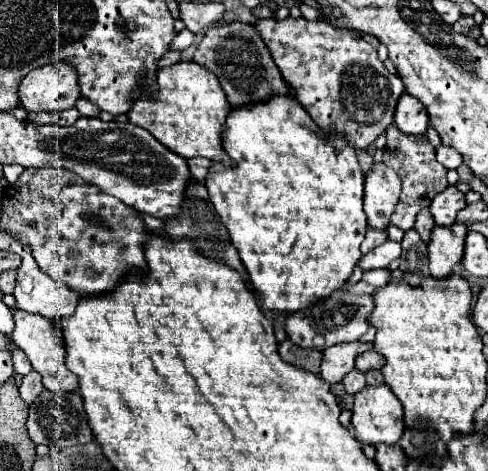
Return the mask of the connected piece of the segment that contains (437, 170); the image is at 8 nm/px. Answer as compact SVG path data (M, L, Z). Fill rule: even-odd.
M395 123L387 129L387 145L383 149L383 161L397 171L397 175L401 177L401 185L403 185L399 203L391 215L391 223L407 231L415 223L415 215L421 209L429 207L431 199L447 187L447 177L445 177L447 169L437 163L435 149L431 147L431 143L427 143L425 135L405 135L399 131L399 127L395 127Z

